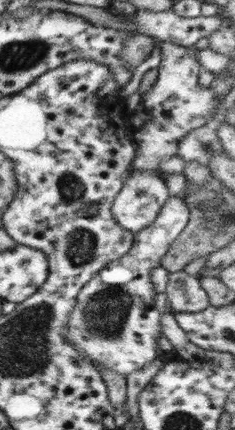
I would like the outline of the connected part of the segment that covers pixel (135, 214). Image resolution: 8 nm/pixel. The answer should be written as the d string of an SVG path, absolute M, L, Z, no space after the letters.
M135 172L115 197L113 218L129 232L139 232L153 224L169 198L169 189L159 172Z

